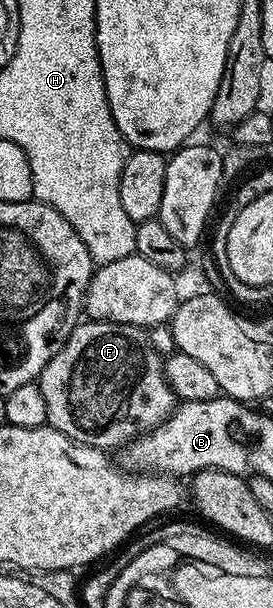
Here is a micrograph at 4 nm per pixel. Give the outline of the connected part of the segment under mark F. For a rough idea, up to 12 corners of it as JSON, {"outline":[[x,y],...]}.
{"outline":[[82,320],[39,378],[47,422],[120,450],[173,414],[144,328]]}

